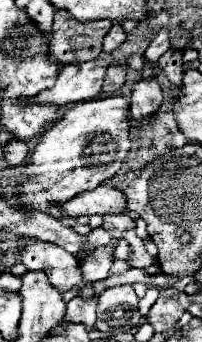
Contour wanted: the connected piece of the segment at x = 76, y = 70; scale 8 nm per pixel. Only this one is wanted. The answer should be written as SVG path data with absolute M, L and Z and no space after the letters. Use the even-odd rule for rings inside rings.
M94 61L80 65L64 65L58 71L56 83L50 89L40 91L32 101L38 105L68 105L78 101L96 99L102 91L106 69L94 69Z

